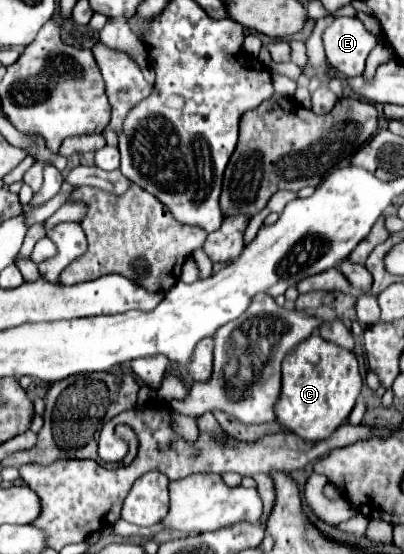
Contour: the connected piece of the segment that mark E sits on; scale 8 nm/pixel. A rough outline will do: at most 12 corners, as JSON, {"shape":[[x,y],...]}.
{"shape":[[336,17],[322,39],[328,63],[362,75],[378,45],[358,17]]}

